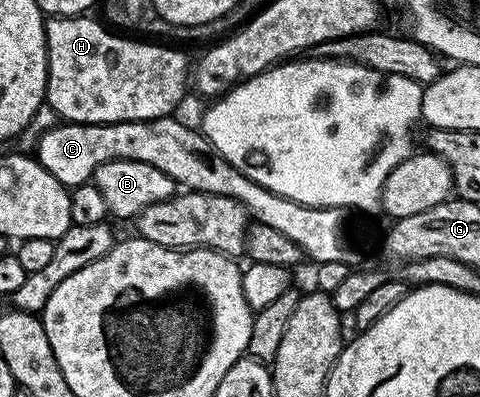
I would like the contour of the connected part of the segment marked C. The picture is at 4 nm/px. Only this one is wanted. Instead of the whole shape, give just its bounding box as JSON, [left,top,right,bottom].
[35,117,369,265]

